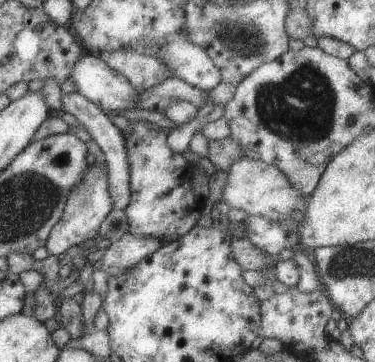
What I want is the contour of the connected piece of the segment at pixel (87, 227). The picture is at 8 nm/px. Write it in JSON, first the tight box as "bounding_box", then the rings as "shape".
{"bounding_box":[44,160,111,256],"shape":[[[92,160],[92,164],[85,171],[85,175],[81,177],[81,181],[69,191],[63,213],[48,233],[44,243],[48,255],[57,256],[73,245],[79,245],[87,239],[94,238],[101,221],[107,217],[107,213],[111,210],[111,199],[107,193],[107,168]]]}

